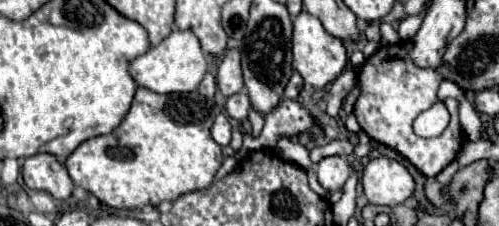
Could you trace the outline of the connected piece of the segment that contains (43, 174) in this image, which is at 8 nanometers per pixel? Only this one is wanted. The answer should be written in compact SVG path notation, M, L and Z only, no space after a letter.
M53 154L29 156L23 164L23 178L27 188L45 190L59 200L69 198L75 186L65 164L59 162Z

